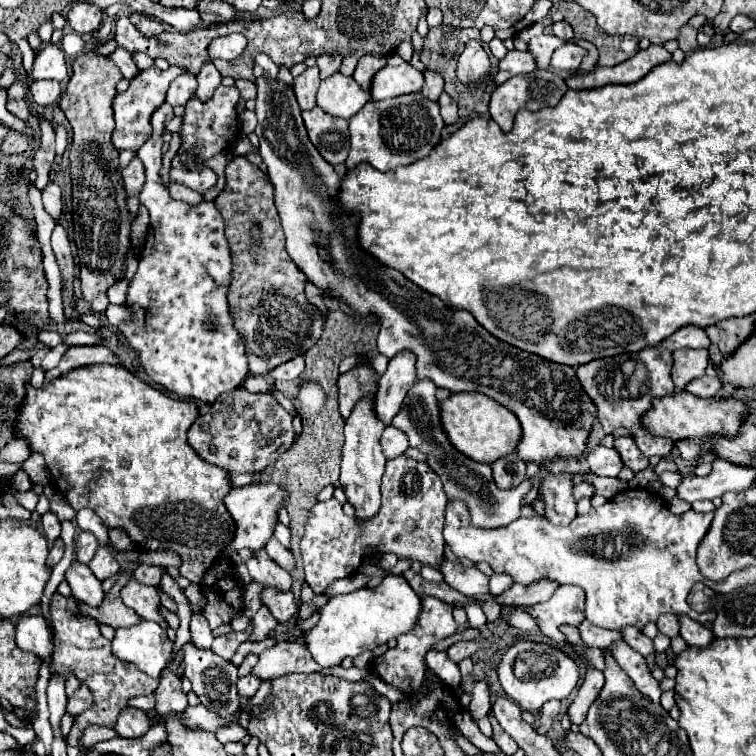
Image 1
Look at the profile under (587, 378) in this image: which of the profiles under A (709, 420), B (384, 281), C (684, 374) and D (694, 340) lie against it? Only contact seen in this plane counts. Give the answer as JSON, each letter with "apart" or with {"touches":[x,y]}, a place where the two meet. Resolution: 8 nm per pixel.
{"A":{"touches":[649,410]},"B":{"touches":[585,392]},"C":{"touches":[670,371]},"D":{"touches":[664,347]}}

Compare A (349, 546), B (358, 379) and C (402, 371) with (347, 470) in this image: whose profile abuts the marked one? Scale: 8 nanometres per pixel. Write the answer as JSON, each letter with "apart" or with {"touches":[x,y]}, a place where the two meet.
{"A":{"touches":[380,498]},"B":{"touches":[356,404]},"C":{"touches":[376,413]}}

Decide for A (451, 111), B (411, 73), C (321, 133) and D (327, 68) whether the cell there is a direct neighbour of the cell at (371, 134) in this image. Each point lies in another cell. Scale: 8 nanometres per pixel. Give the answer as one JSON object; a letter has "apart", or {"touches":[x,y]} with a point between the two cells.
{"A":{"touches":[440,113]},"B":{"touches":[395,96]},"C":{"touches":[349,144]},"D":"apart"}

